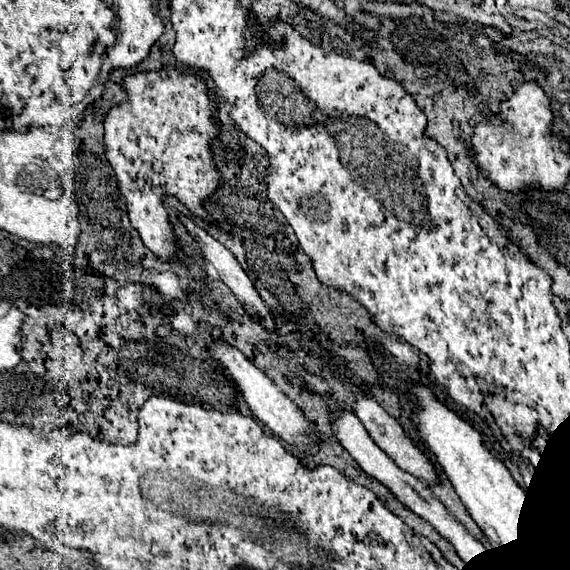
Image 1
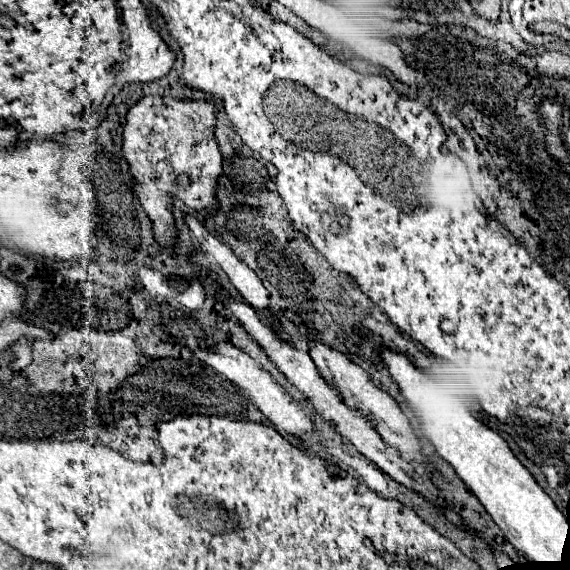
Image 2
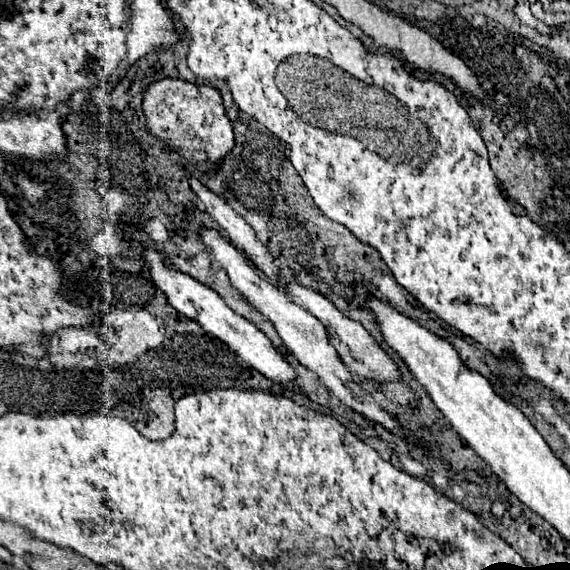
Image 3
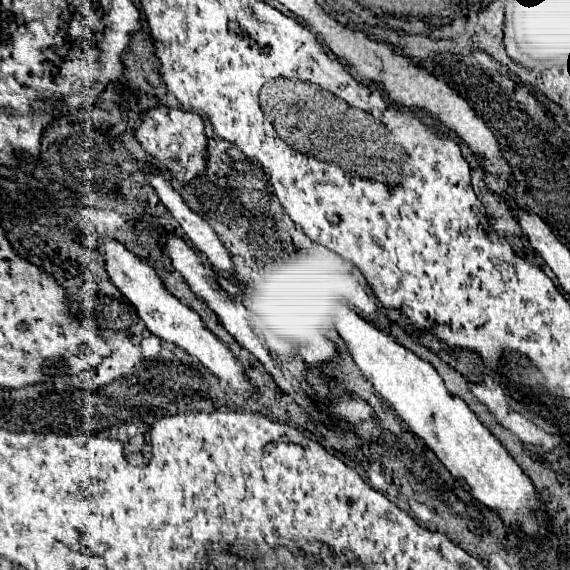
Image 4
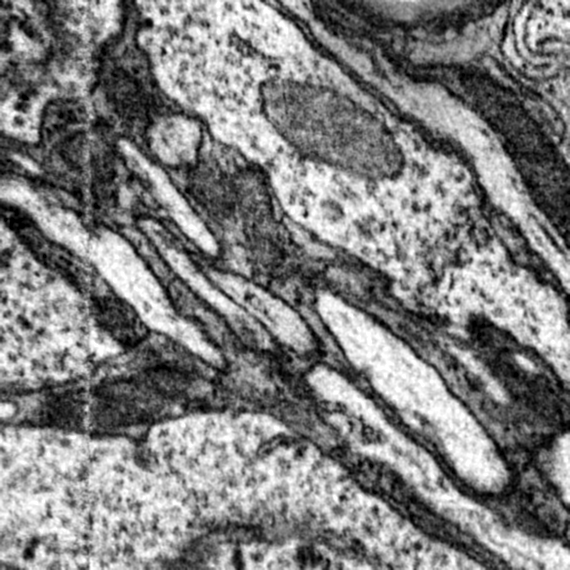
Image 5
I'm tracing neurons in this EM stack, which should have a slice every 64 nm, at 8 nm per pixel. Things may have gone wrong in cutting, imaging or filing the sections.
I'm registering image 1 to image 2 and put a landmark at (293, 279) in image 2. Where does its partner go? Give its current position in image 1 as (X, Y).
(272, 263)

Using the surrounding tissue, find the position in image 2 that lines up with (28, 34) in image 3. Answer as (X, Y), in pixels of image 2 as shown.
(13, 56)

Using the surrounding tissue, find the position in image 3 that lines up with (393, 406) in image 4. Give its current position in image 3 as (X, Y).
(412, 380)

